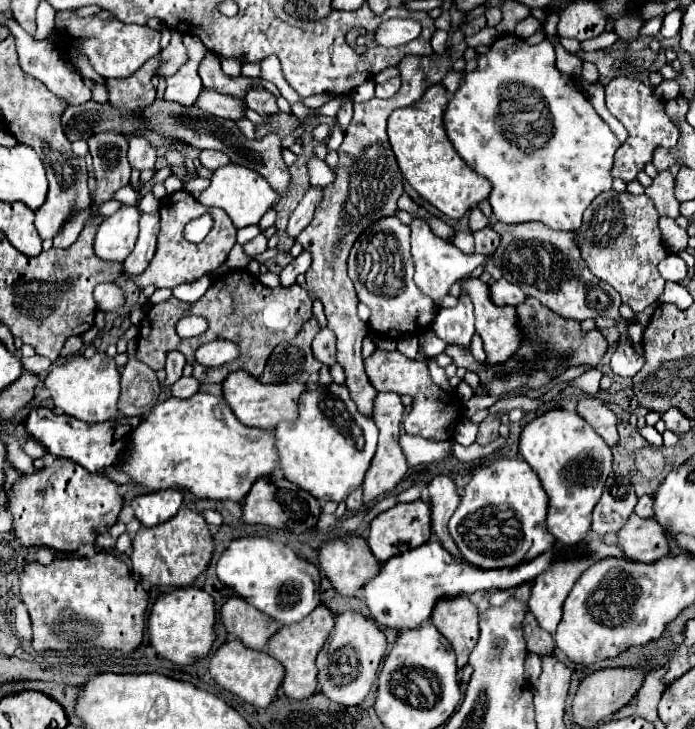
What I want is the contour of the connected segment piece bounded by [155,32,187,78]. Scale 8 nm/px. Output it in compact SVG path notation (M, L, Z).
M173 32L171 44L161 52L161 64L155 72L157 78L173 76L187 62L187 48L181 42L181 32Z

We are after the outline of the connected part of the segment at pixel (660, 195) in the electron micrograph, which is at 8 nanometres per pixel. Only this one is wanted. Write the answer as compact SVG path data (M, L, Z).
M663 170L657 174L657 178L653 180L653 184L649 188L645 188L645 194L653 200L655 210L661 216L667 218L677 218L679 216L679 202L673 196L673 176L669 170Z

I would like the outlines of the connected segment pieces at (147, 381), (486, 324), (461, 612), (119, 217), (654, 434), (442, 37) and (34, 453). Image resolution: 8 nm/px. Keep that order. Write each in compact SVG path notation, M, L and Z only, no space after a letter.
M135 340L127 342L129 362L121 372L121 400L119 410L121 416L145 416L155 404L159 396L159 380L155 372L135 358L137 344Z
M479 278L473 280L461 280L461 286L465 290L469 290L471 298L473 298L473 306L475 306L475 330L483 340L485 352L487 352L487 364L489 366L497 366L497 364L505 364L513 354L517 354L521 342L523 342L523 334L521 328L517 326L517 312L513 306L495 306L489 298L489 286L483 284Z
M467 596L439 600L433 616L433 626L451 642L457 654L457 666L463 668L479 638L479 610Z
M123 206L111 218L103 218L95 236L95 254L105 262L123 264L133 252L139 234L137 208Z
M645 426L645 428L639 428L639 432L641 432L641 436L649 442L649 444L653 444L653 446L661 446L663 444L663 438L661 438L661 434L653 428L653 426Z
M435 30L433 38L431 38L431 46L433 46L435 54L445 54L447 52L447 40L449 40L449 34L447 32Z
M29 440L25 446L25 452L33 458L33 460L37 460L37 458L43 458L43 456L47 456L49 452L43 448L43 446L39 446L39 442L37 440Z

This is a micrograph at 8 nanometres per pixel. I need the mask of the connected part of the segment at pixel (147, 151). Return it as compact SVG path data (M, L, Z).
M135 136L135 138L129 138L129 164L131 168L135 170L151 170L155 168L155 158L157 158L157 152L155 148L141 136Z

